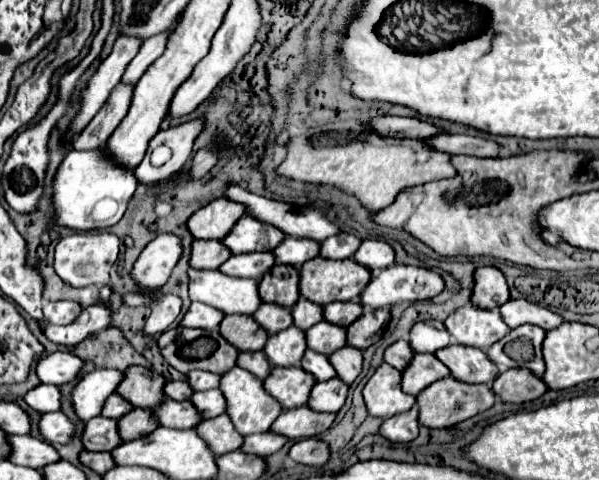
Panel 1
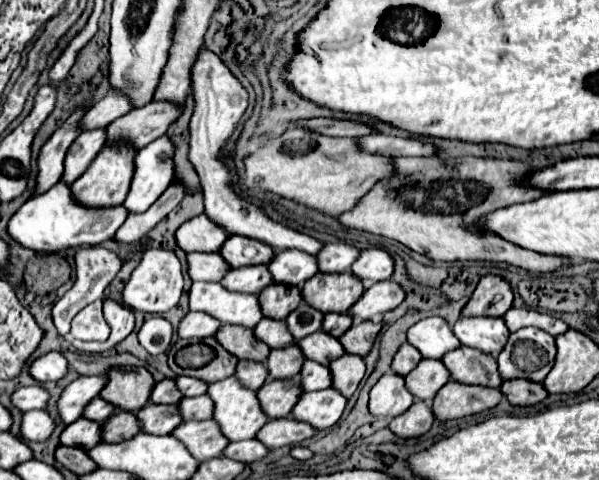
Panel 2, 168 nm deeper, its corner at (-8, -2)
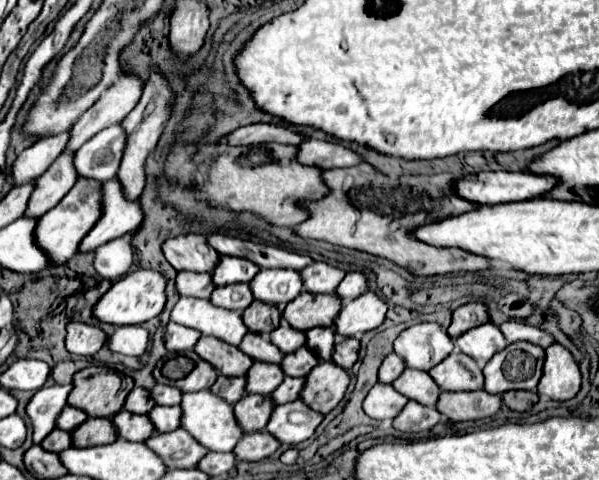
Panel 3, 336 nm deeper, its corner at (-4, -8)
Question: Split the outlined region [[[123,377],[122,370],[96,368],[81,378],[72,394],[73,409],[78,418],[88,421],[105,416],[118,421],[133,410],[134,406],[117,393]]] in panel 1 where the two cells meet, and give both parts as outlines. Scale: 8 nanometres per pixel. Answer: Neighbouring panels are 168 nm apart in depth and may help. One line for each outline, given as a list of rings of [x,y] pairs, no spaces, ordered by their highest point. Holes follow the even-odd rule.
[[[96,368],[76,384],[72,404],[80,420],[88,421],[101,416],[107,398],[117,391],[125,377],[124,371]]]
[[[115,391],[114,394],[111,394],[111,396],[107,398],[105,406],[103,406],[101,416],[118,421],[133,409],[134,406],[132,406],[128,400],[125,400],[124,396],[121,396],[121,394]]]

